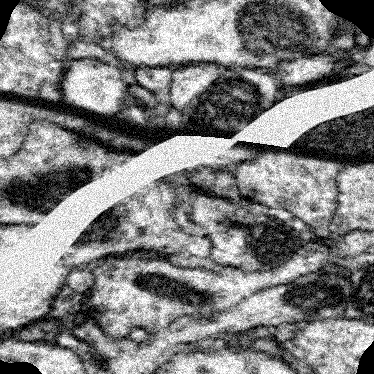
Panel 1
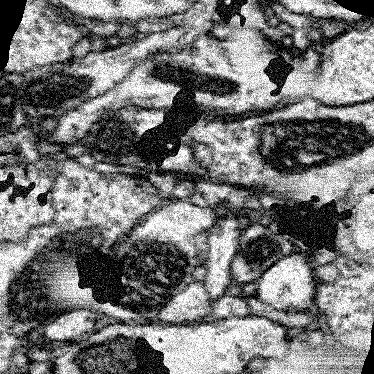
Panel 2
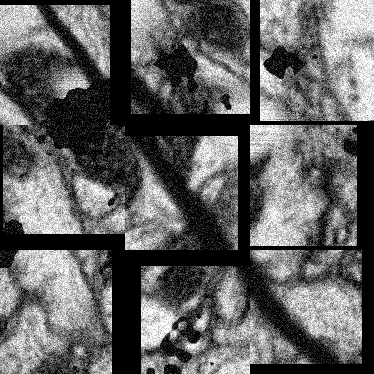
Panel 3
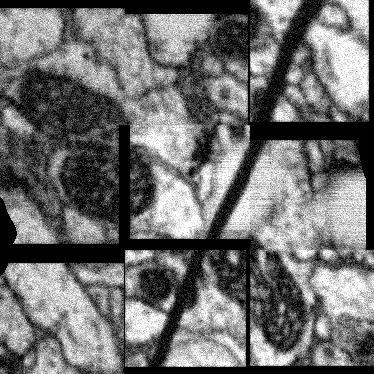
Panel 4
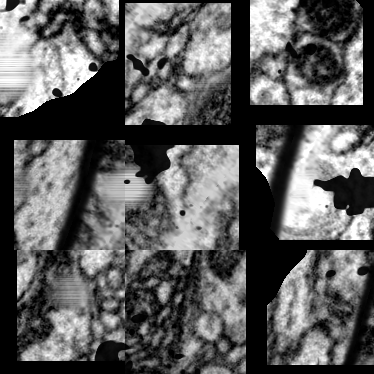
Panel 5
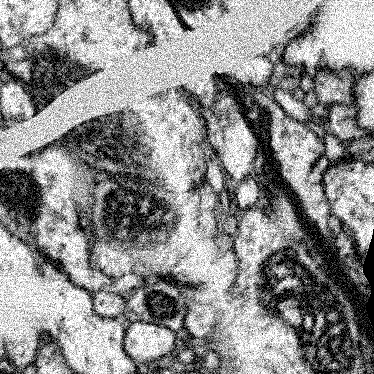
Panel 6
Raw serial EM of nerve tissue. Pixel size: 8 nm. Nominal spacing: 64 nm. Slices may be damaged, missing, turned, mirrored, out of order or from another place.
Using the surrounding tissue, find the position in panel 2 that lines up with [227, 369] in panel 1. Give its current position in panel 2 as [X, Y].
[132, 4]

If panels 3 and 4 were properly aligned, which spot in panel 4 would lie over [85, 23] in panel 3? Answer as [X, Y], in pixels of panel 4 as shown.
[126, 29]

